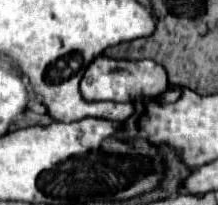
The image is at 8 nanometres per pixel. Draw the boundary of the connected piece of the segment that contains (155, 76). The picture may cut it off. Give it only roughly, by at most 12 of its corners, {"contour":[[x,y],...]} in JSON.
{"contour":[[95,58],[83,100],[131,102],[169,88],[153,60]]}

